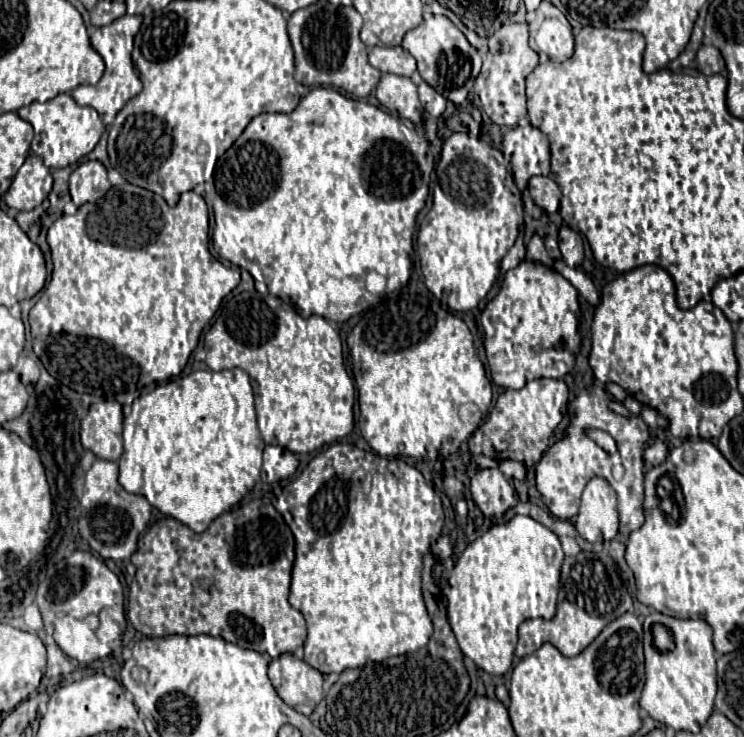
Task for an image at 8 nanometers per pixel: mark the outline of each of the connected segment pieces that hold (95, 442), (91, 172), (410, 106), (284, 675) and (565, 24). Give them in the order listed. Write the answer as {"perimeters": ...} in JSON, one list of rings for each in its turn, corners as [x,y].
{"perimeters":[[[[103,400],[101,404],[93,404],[87,412],[87,416],[81,420],[81,444],[85,450],[91,450],[97,458],[103,460],[119,460],[123,454],[123,430],[124,414],[121,412],[121,404],[116,400]]],[[[83,162],[69,178],[69,194],[75,206],[99,200],[111,188],[107,180],[107,170],[101,162]]],[[[383,74],[377,84],[377,100],[389,110],[399,114],[399,118],[419,124],[423,118],[423,108],[417,98],[417,86],[411,78],[397,74]]],[[[293,654],[272,659],[268,677],[279,698],[305,716],[323,700],[323,674]]],[[[541,2],[541,6],[535,10],[533,20],[529,22],[529,46],[535,52],[543,52],[549,60],[565,62],[573,56],[573,32],[569,20],[563,12],[559,12],[553,4]]]]}

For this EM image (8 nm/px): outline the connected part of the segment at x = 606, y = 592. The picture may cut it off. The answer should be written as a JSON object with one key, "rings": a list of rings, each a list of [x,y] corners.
{"rings":[[[579,552],[577,556],[567,556],[561,568],[561,590],[557,614],[553,620],[525,620],[519,626],[519,644],[515,654],[527,656],[541,648],[545,642],[553,644],[563,656],[571,658],[581,654],[601,630],[627,612],[631,598],[625,584],[619,578],[617,564],[609,554],[597,556],[595,552]]]}

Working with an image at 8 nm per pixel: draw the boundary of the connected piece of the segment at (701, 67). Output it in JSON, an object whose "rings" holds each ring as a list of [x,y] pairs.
{"rings":[[[701,46],[697,52],[697,70],[703,74],[723,74],[725,62],[715,46]]]}

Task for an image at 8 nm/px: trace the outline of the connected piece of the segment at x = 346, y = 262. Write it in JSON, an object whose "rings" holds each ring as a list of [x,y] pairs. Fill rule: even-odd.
{"rings":[[[323,86],[313,88],[307,96],[303,96],[303,98],[301,98],[299,106],[297,106],[293,112],[289,112],[289,114],[259,114],[259,116],[255,116],[255,118],[249,122],[249,126],[243,130],[243,134],[233,142],[233,146],[231,146],[231,148],[221,156],[221,160],[217,160],[217,162],[215,162],[213,180],[215,180],[217,196],[215,196],[215,200],[213,200],[213,214],[215,214],[215,227],[211,235],[213,250],[215,250],[221,258],[229,260],[231,264],[235,264],[235,266],[239,266],[239,268],[247,270],[247,272],[253,276],[255,289],[260,294],[273,294],[273,296],[279,296],[281,300],[287,300],[289,304],[293,304],[293,306],[295,306],[295,310],[297,310],[303,318],[309,318],[309,316],[313,316],[313,314],[319,314],[319,316],[323,316],[325,320],[333,320],[333,322],[347,322],[351,316],[360,314],[373,307],[373,299],[371,299],[371,296],[373,298],[373,288],[375,293],[377,288],[380,289],[378,290],[380,291],[378,293],[382,293],[383,290],[381,289],[385,289],[385,293],[387,295],[392,293],[393,290],[403,288],[403,286],[409,282],[409,276],[411,276],[411,254],[414,252],[413,235],[415,234],[415,222],[417,222],[417,214],[419,214],[419,212],[421,212],[421,208],[425,206],[425,200],[427,200],[427,194],[429,194],[429,176],[431,176],[433,168],[435,168],[435,158],[433,158],[433,154],[431,154],[431,150],[429,150],[429,144],[423,140],[423,144],[419,144],[419,150],[417,150],[417,152],[413,152],[413,150],[411,150],[411,146],[409,146],[409,142],[407,142],[407,138],[405,138],[405,134],[401,132],[401,122],[399,122],[397,118],[393,118],[391,114],[387,114],[385,110],[381,110],[381,108],[377,108],[377,106],[371,106],[371,104],[367,104],[367,102],[359,102],[359,100],[347,98],[347,96],[339,94],[337,90],[333,90],[333,88],[323,88]],[[267,148],[269,148],[269,150],[273,150],[277,156],[267,156]]]}

